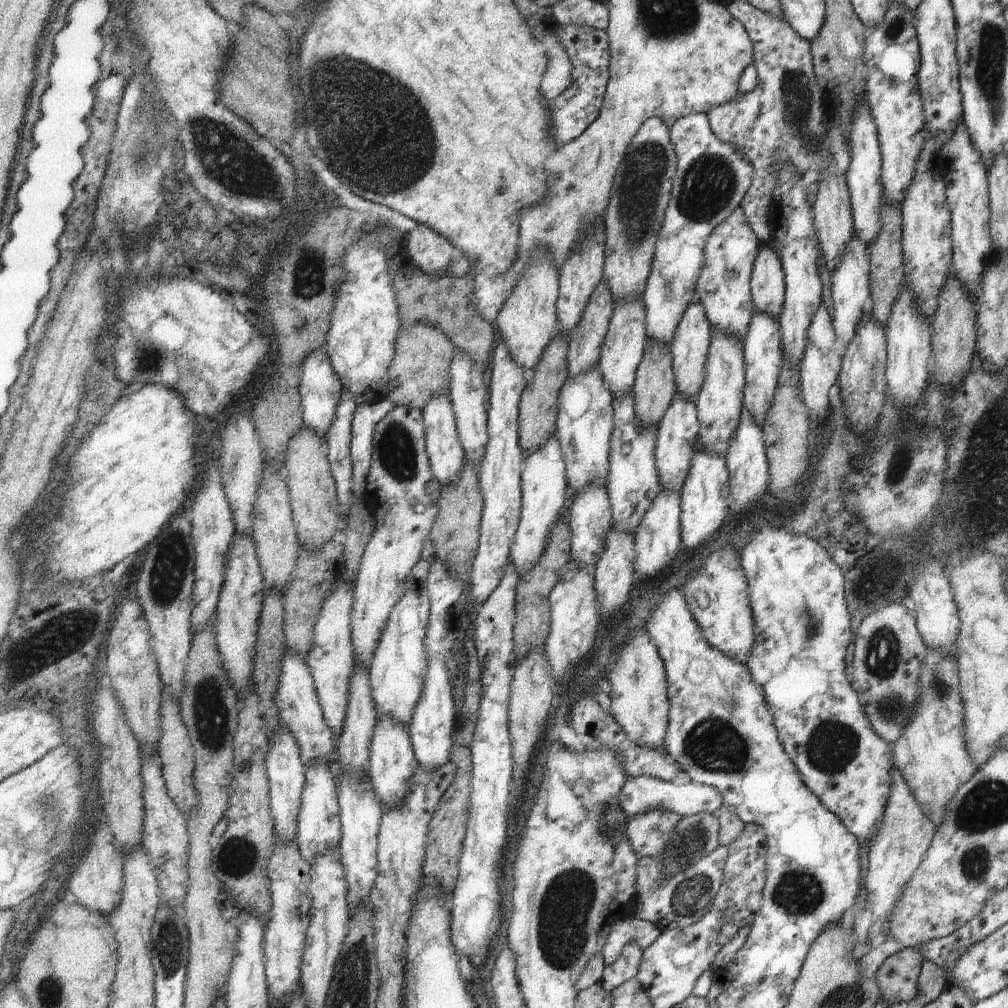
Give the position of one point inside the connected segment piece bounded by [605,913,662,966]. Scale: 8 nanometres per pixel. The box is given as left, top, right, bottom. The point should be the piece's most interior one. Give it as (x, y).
(630, 930)

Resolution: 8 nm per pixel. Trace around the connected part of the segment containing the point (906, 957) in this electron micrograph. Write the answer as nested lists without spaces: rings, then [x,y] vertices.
[[[904,948],[883,960],[873,973],[881,1001],[887,1006],[895,1002],[907,1002],[917,994],[917,976],[922,956],[915,948]]]

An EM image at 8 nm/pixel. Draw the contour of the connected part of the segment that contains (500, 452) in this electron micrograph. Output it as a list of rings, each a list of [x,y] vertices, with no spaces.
[[[499,340],[493,354],[490,398],[490,442],[486,448],[486,458],[483,459],[480,470],[480,487],[484,494],[485,508],[482,514],[482,530],[479,554],[471,571],[472,590],[471,601],[477,606],[483,606],[494,590],[502,583],[506,575],[506,567],[510,562],[510,548],[514,536],[518,534],[523,508],[522,476],[526,470],[526,456],[520,443],[520,404],[526,390],[529,376],[525,374],[505,341]]]

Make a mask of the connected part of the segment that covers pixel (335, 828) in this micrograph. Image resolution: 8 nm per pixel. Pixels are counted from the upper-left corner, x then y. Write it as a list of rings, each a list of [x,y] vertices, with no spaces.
[[[320,760],[318,765],[306,770],[306,787],[302,794],[302,810],[298,818],[298,835],[296,840],[302,855],[309,864],[314,865],[321,855],[332,849],[339,849],[341,844],[342,808],[337,800],[337,784],[329,770],[329,760]]]

